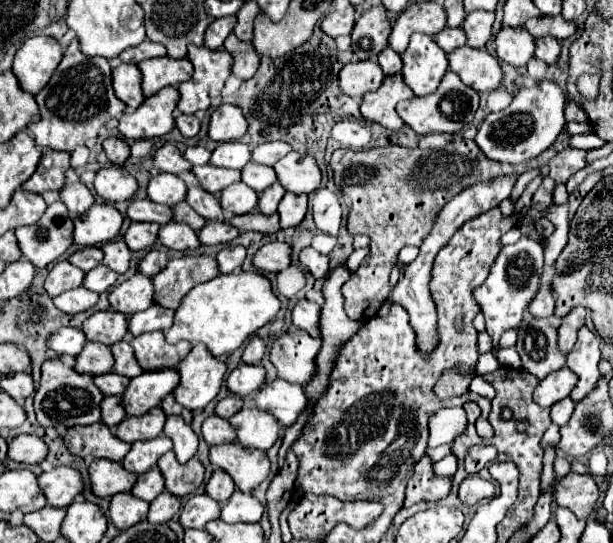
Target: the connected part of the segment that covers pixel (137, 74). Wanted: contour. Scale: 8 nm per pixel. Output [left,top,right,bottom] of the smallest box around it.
[113,63,143,109]

